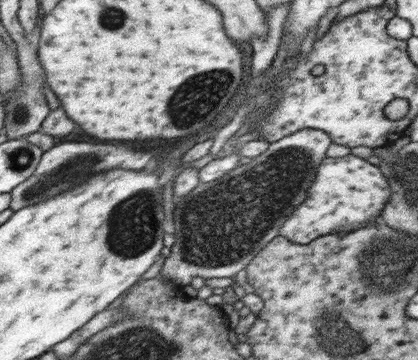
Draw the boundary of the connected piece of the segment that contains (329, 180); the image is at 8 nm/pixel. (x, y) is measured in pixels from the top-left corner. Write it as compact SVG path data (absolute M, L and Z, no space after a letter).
M353 154L323 159L315 168L307 197L282 223L278 236L291 243L306 244L322 235L349 232L379 221L382 207L391 199L391 188L381 168Z

